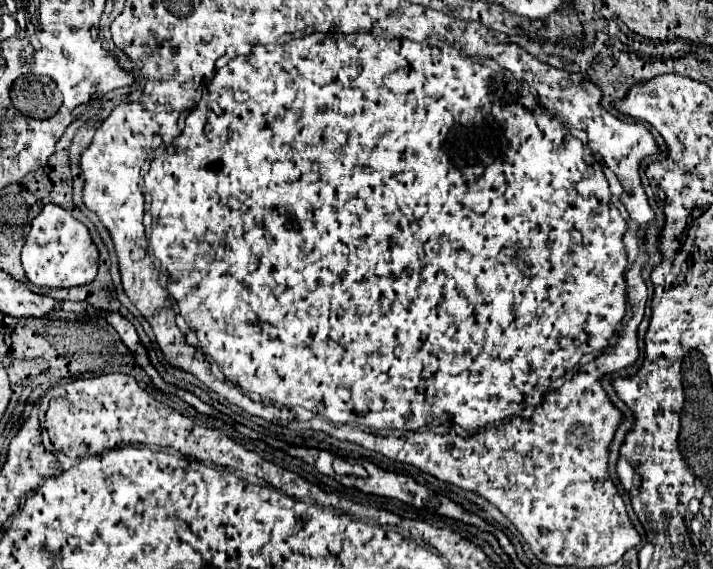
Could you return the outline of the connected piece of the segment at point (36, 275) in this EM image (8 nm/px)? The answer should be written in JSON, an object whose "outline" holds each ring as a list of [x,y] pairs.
{"outline":[[[46,204],[32,220],[22,254],[26,276],[38,286],[82,286],[94,282],[98,276],[100,252],[94,246],[88,228],[56,204]]]}

